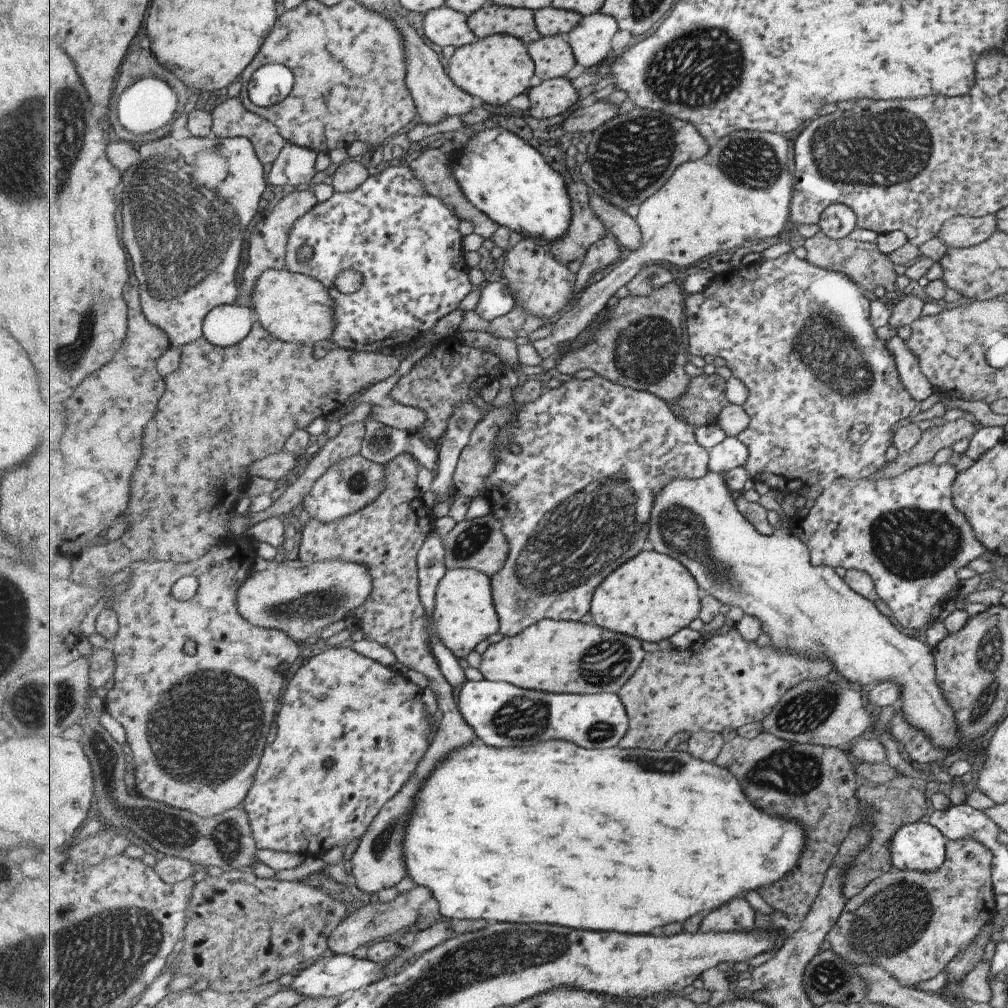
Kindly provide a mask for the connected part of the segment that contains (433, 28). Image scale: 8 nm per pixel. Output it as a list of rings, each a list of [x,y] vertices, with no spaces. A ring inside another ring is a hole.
[[[446,4],[424,15],[423,27],[427,39],[442,46],[462,46],[473,44],[478,40],[469,28],[469,17],[453,10]]]

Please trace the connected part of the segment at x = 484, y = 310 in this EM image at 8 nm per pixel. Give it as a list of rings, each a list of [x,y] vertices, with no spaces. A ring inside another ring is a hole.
[[[494,282],[482,288],[476,313],[483,319],[492,321],[509,314],[515,306],[515,298],[511,296],[506,282]]]

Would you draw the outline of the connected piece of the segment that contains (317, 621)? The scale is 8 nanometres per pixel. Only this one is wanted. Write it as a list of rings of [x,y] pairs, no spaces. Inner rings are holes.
[[[326,560],[291,568],[285,564],[271,565],[262,571],[252,571],[241,588],[237,588],[237,608],[245,620],[253,626],[286,632],[293,640],[304,641],[309,636],[316,636],[327,626],[355,613],[359,606],[365,604],[373,590],[373,578],[369,568],[363,564],[345,562],[345,560]]]

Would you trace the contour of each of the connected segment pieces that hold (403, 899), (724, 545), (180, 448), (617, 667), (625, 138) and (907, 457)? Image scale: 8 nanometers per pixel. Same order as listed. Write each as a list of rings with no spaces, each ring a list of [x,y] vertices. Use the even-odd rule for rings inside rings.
[[[416,886],[409,892],[397,895],[394,901],[370,901],[370,903],[352,910],[350,915],[331,934],[328,943],[331,946],[330,953],[352,954],[353,950],[371,942],[371,940],[385,939],[390,934],[395,935],[395,932],[401,932],[401,930],[409,928],[411,924],[415,924],[419,920],[421,904],[427,902],[431,896],[433,897],[433,892],[429,888]]]
[[[708,472],[707,476],[697,480],[671,480],[655,500],[654,515],[649,520],[649,543],[653,550],[679,560],[707,594],[713,594],[723,604],[737,606],[744,614],[757,618],[761,634],[769,638],[769,646],[775,646],[781,652],[795,652],[797,656],[823,658],[831,664],[831,670],[843,676],[843,680],[859,686],[895,682],[899,686],[899,701],[895,707],[901,711],[905,722],[923,732],[935,748],[945,748],[949,754],[964,750],[971,758],[984,754],[976,740],[959,746],[953,710],[935,682],[933,648],[895,629],[871,601],[859,596],[832,568],[812,565],[807,545],[799,540],[791,527],[776,525],[775,534],[771,536],[760,533],[739,510],[736,495],[730,490],[725,474]]]
[[[258,320],[255,321],[255,326],[253,326],[251,334],[245,340],[241,340],[239,344],[235,344],[235,346],[215,346],[205,336],[193,344],[187,344],[186,347],[182,348],[179,370],[175,370],[171,376],[167,376],[166,378],[165,396],[159,403],[158,411],[154,419],[149,424],[151,428],[143,434],[143,456],[142,460],[139,460],[139,466],[135,470],[133,478],[131,478],[131,500],[128,505],[127,516],[125,517],[129,527],[118,539],[113,541],[104,540],[98,545],[92,545],[87,550],[76,555],[74,559],[71,559],[68,564],[69,577],[77,584],[85,586],[85,588],[97,588],[99,590],[102,588],[102,582],[105,584],[107,578],[111,578],[113,574],[117,574],[119,571],[131,570],[135,562],[171,561],[174,563],[191,563],[202,559],[211,548],[215,548],[217,544],[221,544],[225,538],[237,536],[228,530],[229,519],[233,513],[237,513],[234,510],[235,504],[237,504],[240,497],[243,497],[242,491],[251,477],[246,476],[246,474],[253,462],[259,462],[259,460],[263,460],[268,456],[285,450],[287,441],[294,432],[307,428],[316,418],[324,418],[339,410],[343,406],[343,402],[358,390],[366,387],[371,388],[373,384],[387,380],[389,376],[393,376],[397,372],[399,366],[401,366],[401,358],[395,356],[395,354],[391,356],[380,350],[359,350],[358,348],[349,350],[337,347],[329,350],[323,358],[317,359],[313,356],[313,350],[311,350],[310,345],[303,346],[303,344],[283,342],[283,340],[275,338],[275,335],[271,334],[269,330],[263,328],[263,324]]]
[[[543,619],[532,624],[518,635],[503,637],[498,643],[490,644],[482,654],[481,672],[490,681],[505,681],[523,689],[575,694],[616,693],[633,678],[642,666],[648,652],[638,638],[607,630],[602,626],[579,621]]]
[[[634,107],[627,114],[617,115],[592,132],[580,174],[599,196],[613,206],[627,210],[633,205],[641,207],[645,200],[649,200],[673,178],[679,167],[705,156],[710,147],[703,133],[691,122]]]
[[[963,417],[952,422],[937,421],[932,423],[931,427],[920,432],[920,438],[915,446],[912,446],[907,452],[898,453],[892,462],[885,462],[876,474],[865,476],[865,480],[895,478],[898,474],[914,466],[931,461],[939,448],[954,445],[967,435],[972,436],[975,431],[976,428]]]

